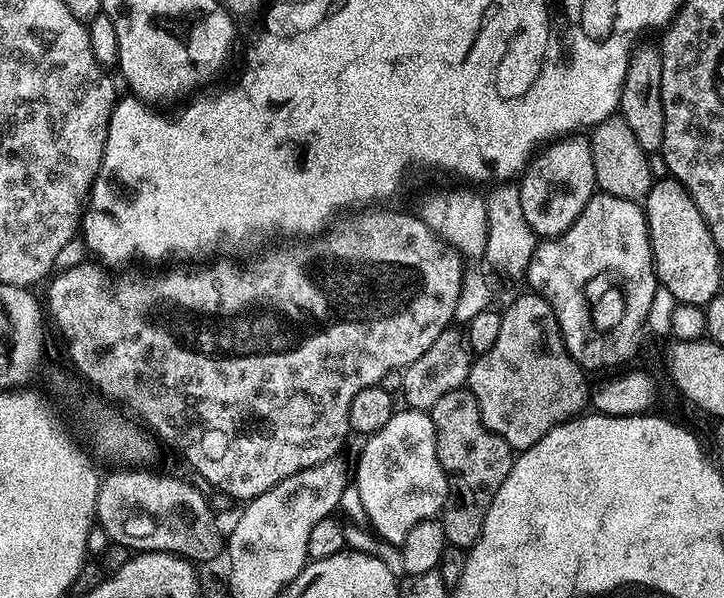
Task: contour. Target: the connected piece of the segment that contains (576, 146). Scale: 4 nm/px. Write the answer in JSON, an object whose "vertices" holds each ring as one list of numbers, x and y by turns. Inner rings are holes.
{"vertices":[[573,134,567,138,561,138,537,151,528,162,518,180,518,187,522,194,522,211,526,213,526,222,530,222,530,230,540,238,560,236,582,214,586,202,597,191,594,178,594,158,592,146,587,139]]}

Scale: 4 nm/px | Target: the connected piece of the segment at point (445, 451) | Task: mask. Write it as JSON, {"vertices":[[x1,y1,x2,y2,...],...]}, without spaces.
{"vertices":[[467,387,450,390,450,394,438,398,438,402,434,402,434,406,430,410,430,415,436,431,438,458,442,462,444,471,448,474,448,500,444,503,442,513,446,538,451,547,467,550,473,548,478,542,478,538,482,534,482,526,486,522,486,514,494,502,494,494,498,494,498,486,502,486,502,482,506,482,506,474,510,474,514,449,501,436,495,436,482,422,478,402]]}

